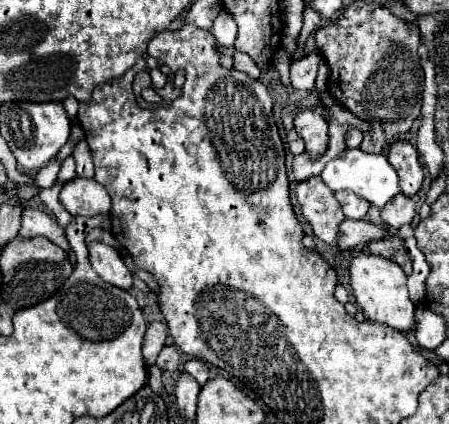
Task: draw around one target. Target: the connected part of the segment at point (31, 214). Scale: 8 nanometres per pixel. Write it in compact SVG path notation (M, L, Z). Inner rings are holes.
M23 207L23 219L21 219L21 237L37 237L43 235L61 249L69 251L69 243L65 237L65 231L59 227L59 223L45 211L35 207Z

